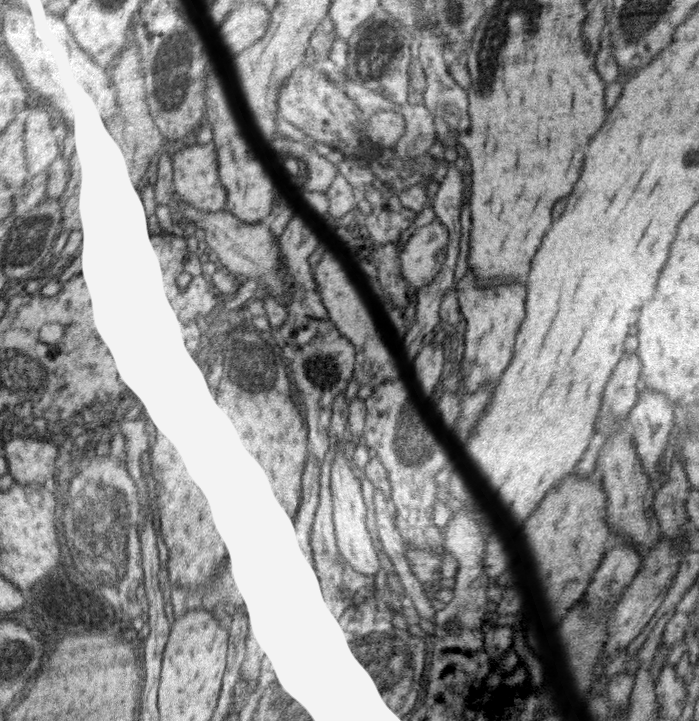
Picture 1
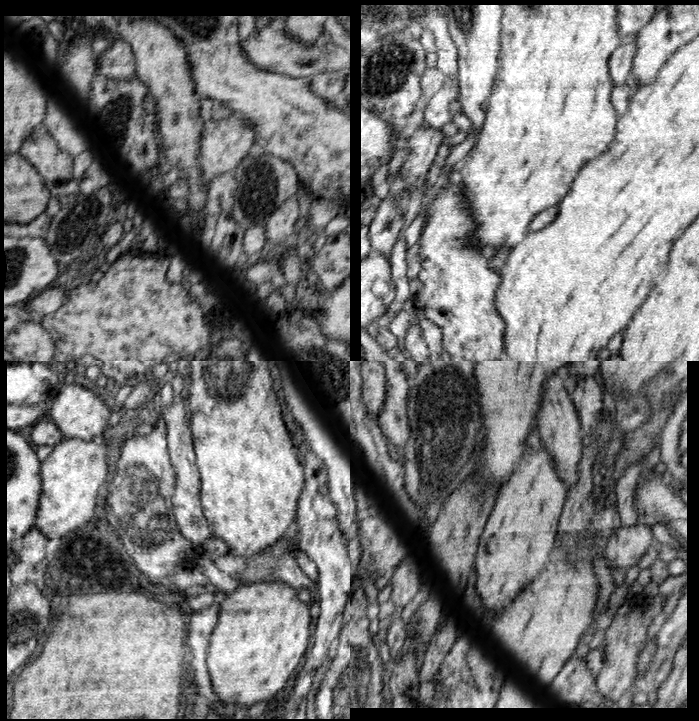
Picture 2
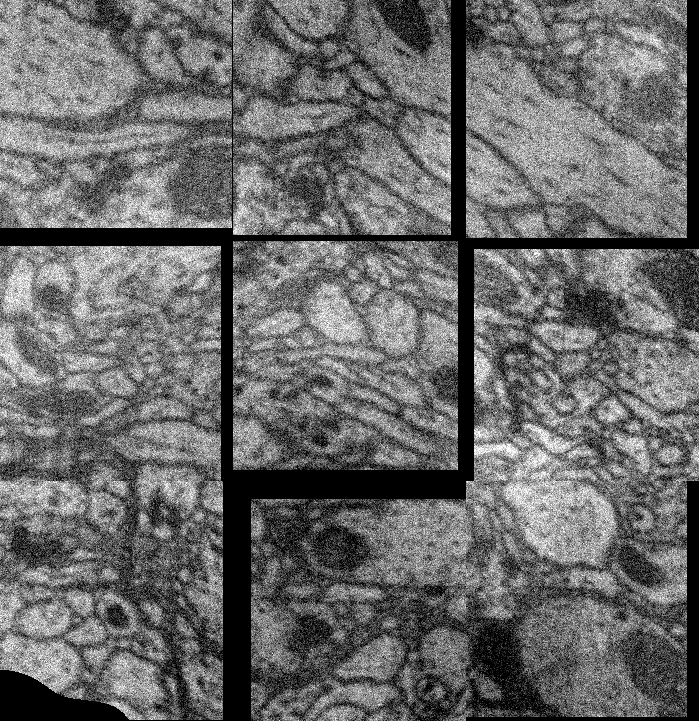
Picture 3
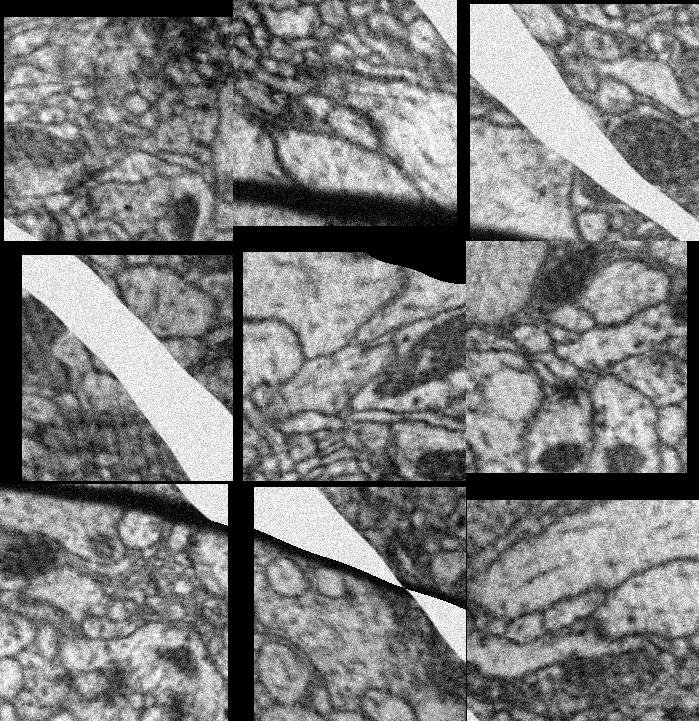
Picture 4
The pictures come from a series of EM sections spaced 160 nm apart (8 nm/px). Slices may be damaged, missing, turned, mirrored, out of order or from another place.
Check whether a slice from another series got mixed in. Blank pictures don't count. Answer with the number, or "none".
none

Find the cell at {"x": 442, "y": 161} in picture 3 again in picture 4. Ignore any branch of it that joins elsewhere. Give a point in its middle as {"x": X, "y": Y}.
{"x": 679, "y": 598}

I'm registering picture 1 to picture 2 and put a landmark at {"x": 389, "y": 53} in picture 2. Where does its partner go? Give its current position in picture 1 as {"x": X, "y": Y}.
{"x": 374, "y": 40}

